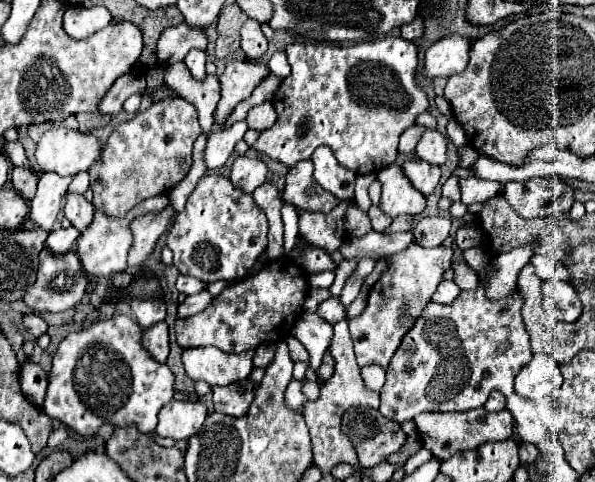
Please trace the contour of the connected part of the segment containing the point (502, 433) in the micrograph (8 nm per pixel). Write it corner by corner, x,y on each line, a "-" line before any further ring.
485,407
463,411
463,413
419,413
415,419
417,431
423,439
423,447
433,451
439,461
449,459
457,451
475,449
485,441
503,441
515,433
515,421
511,411
503,409
497,413
489,413

